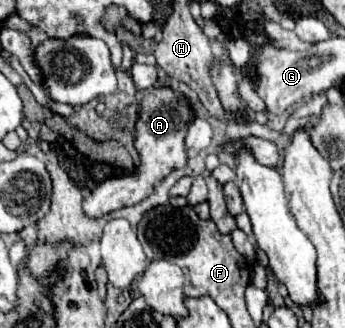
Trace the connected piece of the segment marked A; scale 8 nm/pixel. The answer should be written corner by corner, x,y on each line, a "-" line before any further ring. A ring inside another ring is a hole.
171,87
149,89
141,101
139,121
137,121
137,131
135,131
135,147
139,149
139,155
141,155
139,169
133,175
107,179
105,183
101,183
91,195
83,199
85,215
103,217
109,211
121,209
125,205
135,205
153,191
159,179
165,179
173,169
185,167
187,149
185,149
183,139
185,139
187,125
191,123
191,119
193,119
193,111
185,97
175,93

